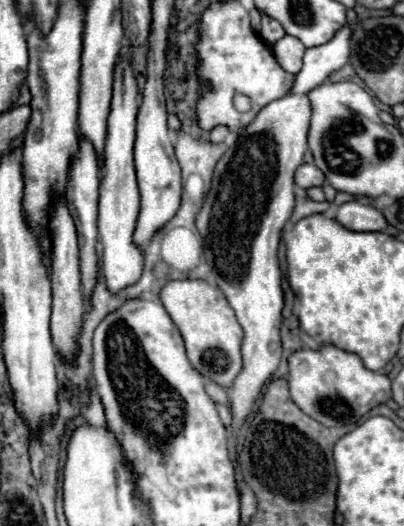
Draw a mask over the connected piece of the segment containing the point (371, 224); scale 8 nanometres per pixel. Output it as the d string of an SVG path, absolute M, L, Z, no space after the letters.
M350 200L342 204L338 208L336 220L342 226L350 230L358 230L358 232L374 232L374 230L384 230L388 226L380 210L376 210L370 204L362 204L358 200Z

